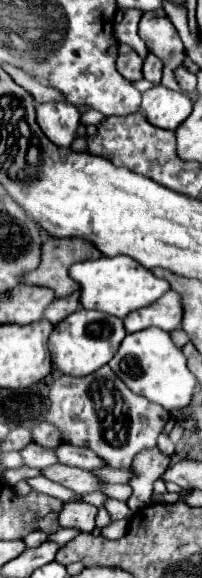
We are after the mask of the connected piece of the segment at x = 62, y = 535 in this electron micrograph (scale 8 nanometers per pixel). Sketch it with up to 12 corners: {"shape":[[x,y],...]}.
{"shape":[[60,528],[49,535],[48,542],[56,542],[63,547],[78,530]]}

